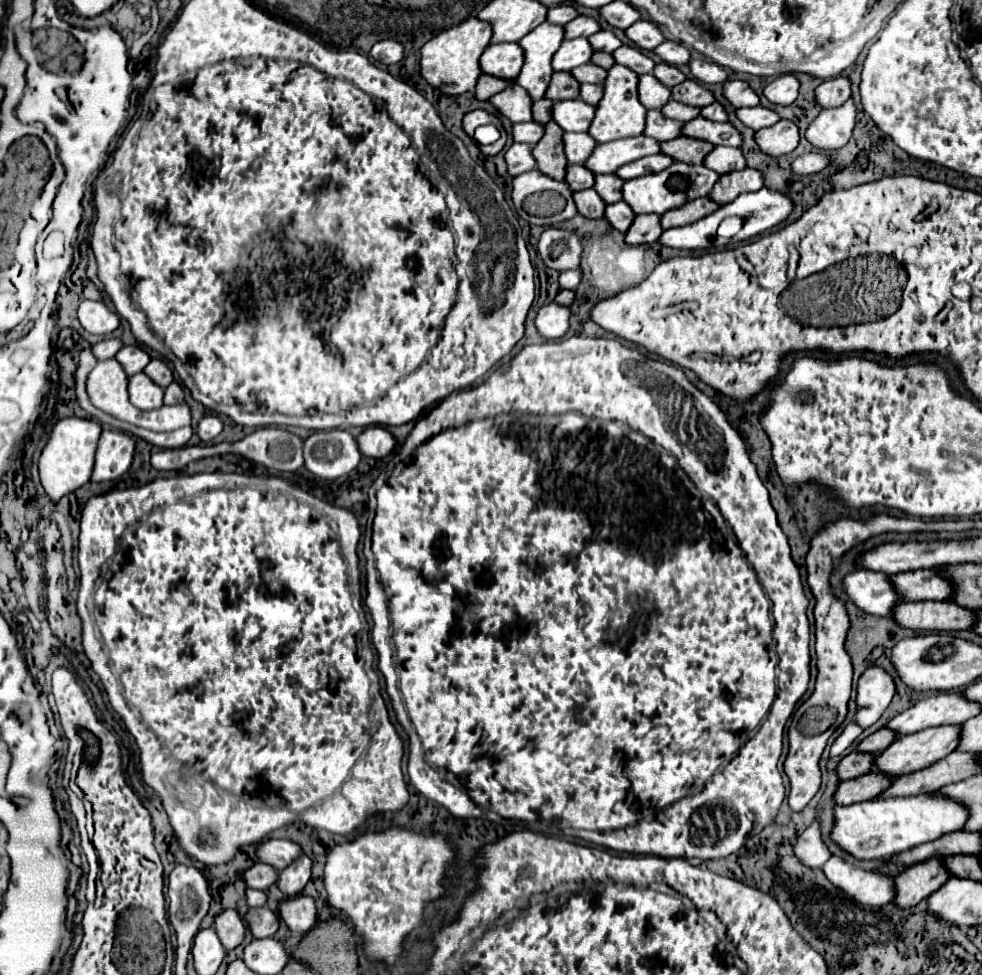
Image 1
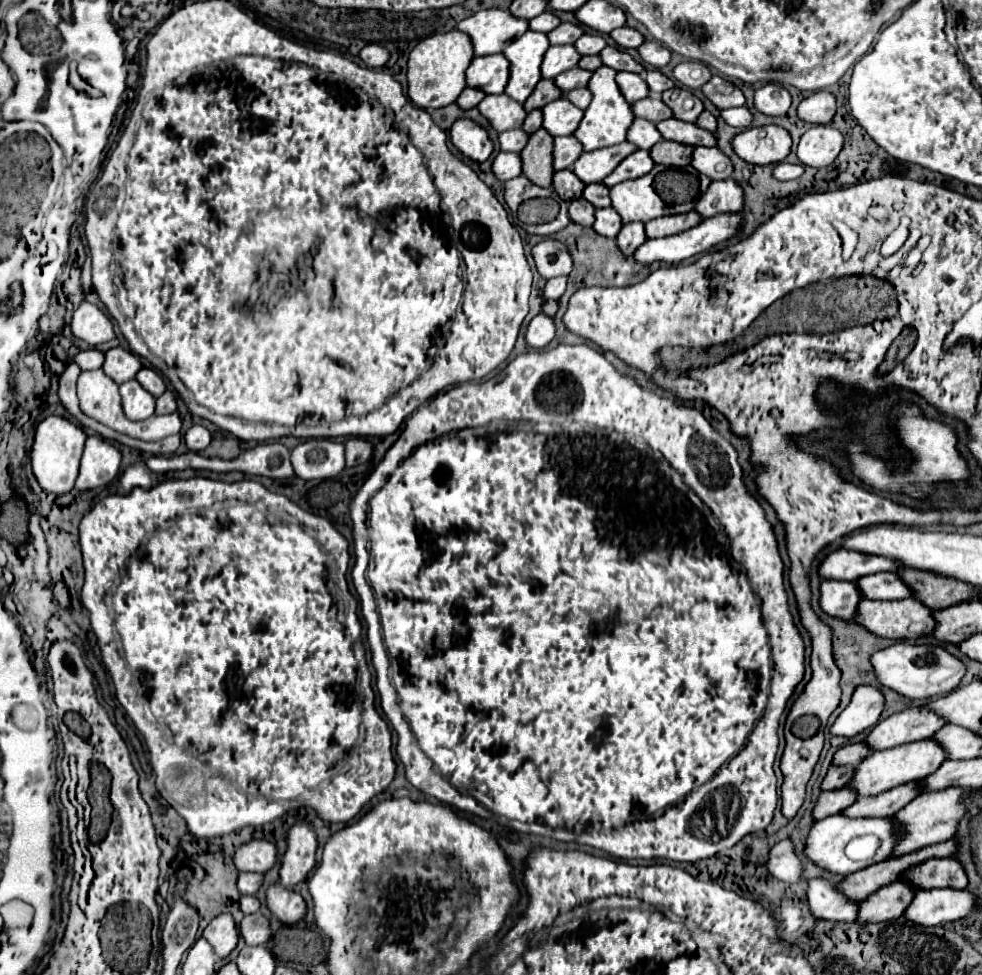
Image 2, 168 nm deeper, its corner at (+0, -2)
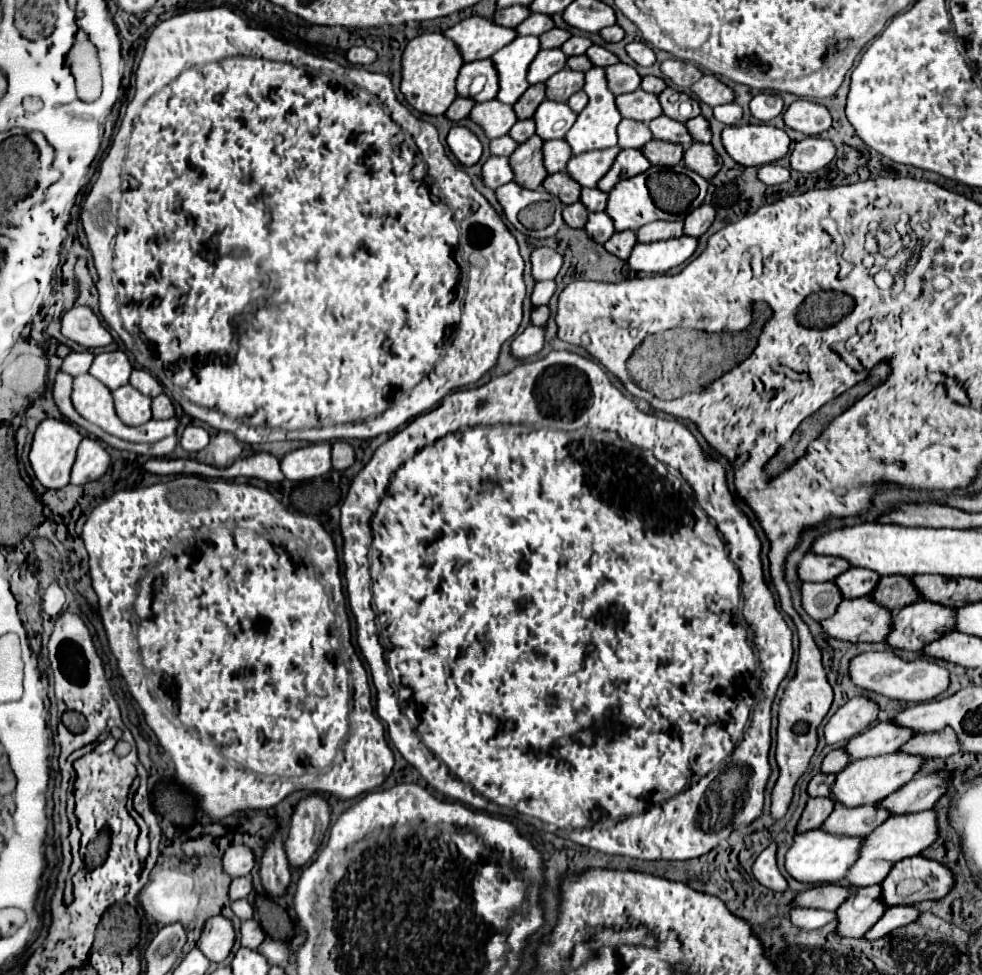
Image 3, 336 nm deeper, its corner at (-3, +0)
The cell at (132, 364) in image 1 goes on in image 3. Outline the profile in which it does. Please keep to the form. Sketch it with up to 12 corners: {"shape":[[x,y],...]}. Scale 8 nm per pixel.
{"shape":[[120,350],[98,354],[90,374],[110,390],[124,386],[132,364]]}

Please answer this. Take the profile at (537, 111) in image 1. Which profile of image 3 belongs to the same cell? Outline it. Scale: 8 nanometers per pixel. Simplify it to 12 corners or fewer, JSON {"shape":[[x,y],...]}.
{"shape":[[520,120],[508,136],[522,144],[534,136],[534,122]]}

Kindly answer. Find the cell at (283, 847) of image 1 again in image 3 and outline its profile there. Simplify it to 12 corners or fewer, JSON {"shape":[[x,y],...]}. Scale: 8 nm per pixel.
{"shape":[[230,846],[222,868],[230,878],[248,876],[254,854],[248,846]]}

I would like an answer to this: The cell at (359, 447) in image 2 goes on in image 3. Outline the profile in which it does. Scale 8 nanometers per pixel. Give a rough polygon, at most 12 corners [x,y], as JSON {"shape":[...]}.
{"shape":[[334,442],[332,468],[346,470],[354,464],[354,450]]}

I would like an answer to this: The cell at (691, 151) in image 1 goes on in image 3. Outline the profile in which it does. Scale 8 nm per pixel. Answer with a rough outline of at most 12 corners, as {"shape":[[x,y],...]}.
{"shape":[[650,140],[640,150],[650,164],[672,168],[684,150],[680,144]]}

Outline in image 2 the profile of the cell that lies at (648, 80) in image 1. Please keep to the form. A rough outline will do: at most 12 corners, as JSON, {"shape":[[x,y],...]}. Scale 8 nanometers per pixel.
{"shape":[[619,72],[617,82],[631,104],[649,96],[639,74]]}

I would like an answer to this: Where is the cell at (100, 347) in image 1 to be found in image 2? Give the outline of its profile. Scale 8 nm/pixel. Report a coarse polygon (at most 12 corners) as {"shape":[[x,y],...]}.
{"shape":[[101,350],[79,352],[75,356],[83,370],[95,370],[103,366]]}

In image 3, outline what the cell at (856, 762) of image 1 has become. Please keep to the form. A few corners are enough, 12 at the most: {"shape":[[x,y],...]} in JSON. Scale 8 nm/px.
{"shape":[[816,774],[808,784],[808,796],[830,796],[830,776]]}

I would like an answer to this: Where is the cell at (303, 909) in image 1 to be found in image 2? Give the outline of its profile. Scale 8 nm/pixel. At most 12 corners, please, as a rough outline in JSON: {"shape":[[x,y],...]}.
{"shape":[[279,884],[267,890],[267,908],[283,926],[307,914],[301,894]]}

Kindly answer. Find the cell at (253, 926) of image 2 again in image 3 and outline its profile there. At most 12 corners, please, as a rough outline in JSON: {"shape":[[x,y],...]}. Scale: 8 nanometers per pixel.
{"shape":[[244,920],[240,926],[242,946],[256,950],[262,940],[258,920]]}

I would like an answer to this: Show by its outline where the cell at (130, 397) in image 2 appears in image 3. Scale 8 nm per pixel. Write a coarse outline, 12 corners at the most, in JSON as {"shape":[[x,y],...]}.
{"shape":[[130,384],[114,390],[116,414],[126,426],[152,418],[152,400]]}

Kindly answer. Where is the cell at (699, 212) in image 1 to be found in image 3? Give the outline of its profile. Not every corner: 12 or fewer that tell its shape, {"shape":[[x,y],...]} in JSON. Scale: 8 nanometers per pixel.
{"shape":[[650,222],[636,230],[638,242],[682,236],[682,222]]}

